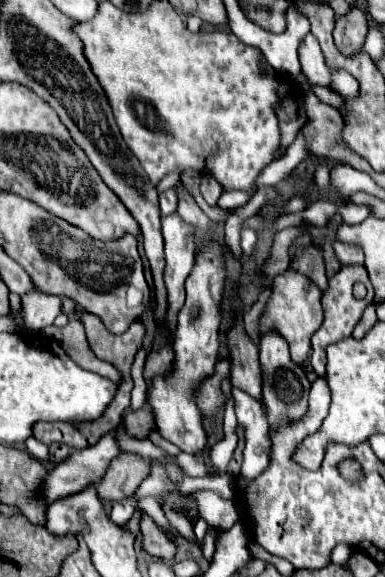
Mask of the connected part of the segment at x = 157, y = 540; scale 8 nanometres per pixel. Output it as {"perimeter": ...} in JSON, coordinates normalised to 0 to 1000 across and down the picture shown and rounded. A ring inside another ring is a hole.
{"perimeter":[[[369,891],[364,922],[374,925],[374,950],[400,964],[421,971],[447,971],[452,964],[452,939],[400,908],[400,901],[379,891]]]}

